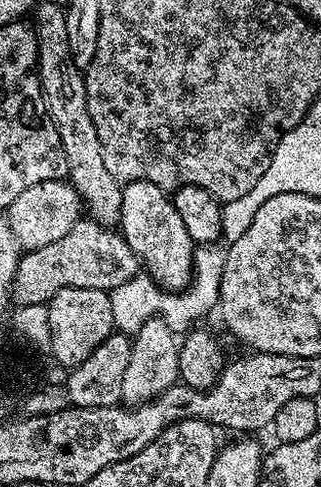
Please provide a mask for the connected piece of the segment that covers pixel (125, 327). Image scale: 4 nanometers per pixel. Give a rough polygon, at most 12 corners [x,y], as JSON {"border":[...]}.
{"border":[[209,251],[193,253],[193,278],[168,291],[139,273],[109,292],[113,326],[134,336],[162,319],[185,333],[209,300]]}

